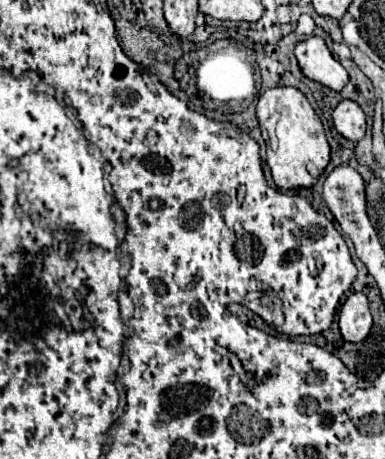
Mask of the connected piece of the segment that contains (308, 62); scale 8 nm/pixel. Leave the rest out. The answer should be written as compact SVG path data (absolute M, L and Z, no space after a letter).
M312 35L304 41L300 41L296 45L296 59L298 59L302 73L308 79L318 81L332 91L340 91L346 87L348 73L340 65L340 61L332 57L332 53L326 47L322 37Z

